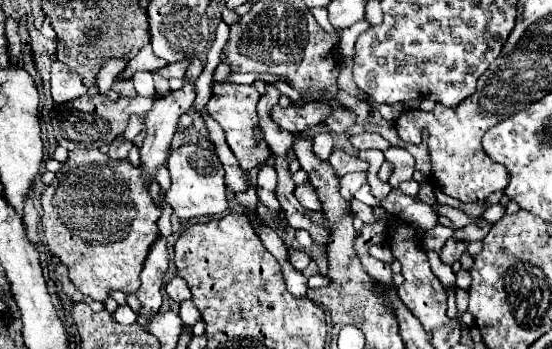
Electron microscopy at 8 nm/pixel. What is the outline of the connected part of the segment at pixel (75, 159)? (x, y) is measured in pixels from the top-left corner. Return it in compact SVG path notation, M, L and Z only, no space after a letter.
M74 150L74 152L68 154L68 160L62 164L60 172L56 172L54 182L44 190L44 194L42 194L42 208L44 208L44 214L42 214L40 222L42 222L42 226L44 226L48 250L50 250L52 254L60 256L60 262L64 262L64 264L68 266L68 270L70 270L70 280L76 284L76 288L78 288L82 294L86 294L86 296L90 296L90 298L94 298L94 300L104 302L106 298L110 298L110 292L120 290L120 292L124 292L124 294L136 294L136 292L140 290L140 270L142 270L142 262L144 262L144 258L146 258L146 254L148 254L150 244L152 244L152 242L158 238L158 234L160 234L156 222L158 222L158 218L160 218L160 214L162 214L160 208L156 208L156 204L152 202L150 194L144 192L144 182L140 180L140 168L130 166L128 160L110 160L104 150Z

